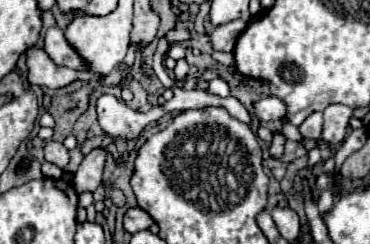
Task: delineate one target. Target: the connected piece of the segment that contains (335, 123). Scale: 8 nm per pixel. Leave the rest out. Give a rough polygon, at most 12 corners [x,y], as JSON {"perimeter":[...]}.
{"perimeter":[[332,104],[324,112],[322,140],[344,140],[352,108]]}

